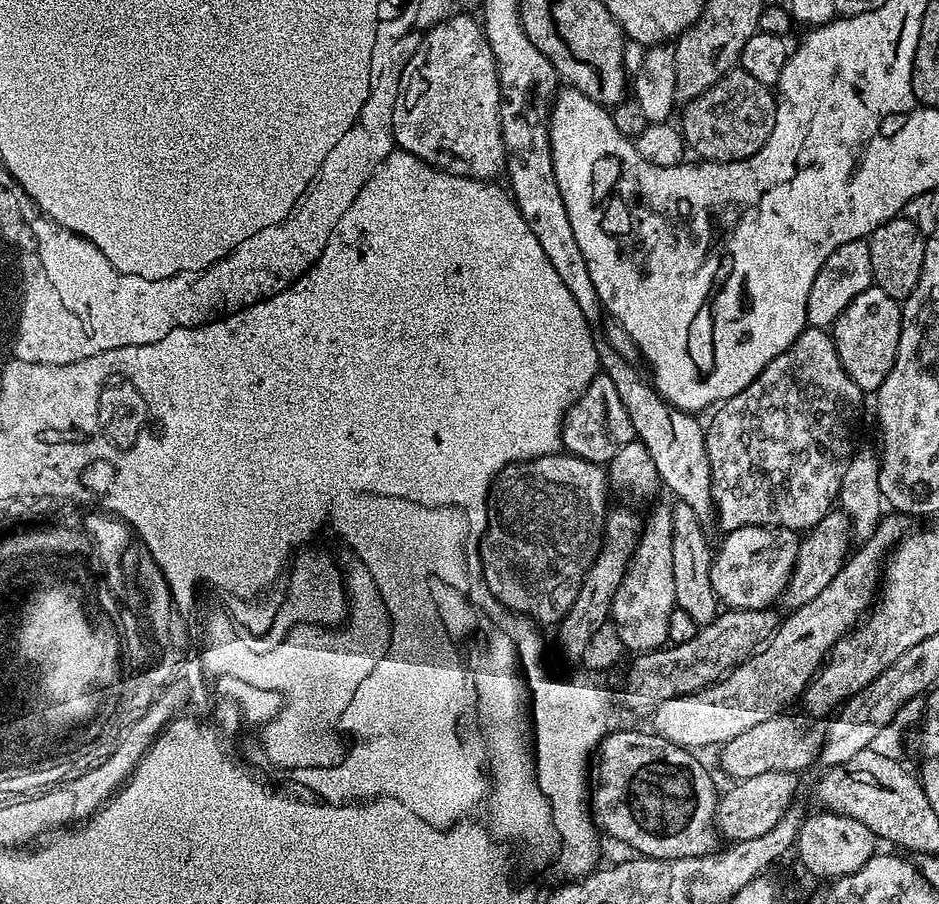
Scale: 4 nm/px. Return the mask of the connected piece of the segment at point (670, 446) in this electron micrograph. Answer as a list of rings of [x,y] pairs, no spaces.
[[[604,352],[600,355],[600,372],[609,375],[614,380],[614,385],[618,388],[618,394],[629,412],[630,420],[633,422],[633,430],[636,431],[635,439],[648,448],[654,464],[660,474],[660,483],[665,489],[667,487],[676,495],[675,499],[685,503],[688,508],[692,508],[698,516],[698,522],[705,529],[711,529],[714,524],[714,505],[712,502],[712,475],[710,474],[710,458],[706,454],[704,445],[704,433],[706,431],[703,423],[699,424],[697,417],[690,412],[684,412],[669,404],[655,387],[638,370],[635,363],[627,361],[626,358],[613,352]]]

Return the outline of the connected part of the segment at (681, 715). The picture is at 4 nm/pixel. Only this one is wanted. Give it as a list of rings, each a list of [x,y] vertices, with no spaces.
[[[885,515],[873,536],[863,541],[860,549],[857,547],[849,555],[842,570],[834,574],[834,582],[830,582],[830,586],[826,586],[826,590],[820,591],[815,598],[810,598],[806,606],[791,609],[788,617],[785,615],[781,619],[780,627],[767,644],[733,668],[727,676],[701,692],[661,700],[651,713],[651,727],[655,735],[669,744],[689,750],[708,748],[711,744],[722,746],[738,738],[738,734],[746,734],[746,730],[753,726],[781,715],[787,704],[795,700],[797,703],[808,689],[808,683],[820,671],[820,665],[828,659],[832,647],[848,635],[873,607],[882,584],[882,569],[905,535],[903,522],[899,515]]]

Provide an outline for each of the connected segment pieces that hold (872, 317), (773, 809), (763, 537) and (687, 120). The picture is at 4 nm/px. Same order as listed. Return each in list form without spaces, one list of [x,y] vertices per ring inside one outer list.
[[[873,286],[862,290],[862,294],[858,294],[858,298],[854,298],[854,302],[850,302],[850,306],[846,306],[846,310],[842,310],[842,314],[838,314],[832,323],[830,331],[838,358],[846,374],[854,378],[860,391],[865,394],[877,392],[894,366],[900,337],[900,310],[897,300]]]
[[[775,772],[774,774],[758,774],[758,778],[746,778],[733,783],[728,793],[719,797],[716,806],[716,827],[719,835],[728,839],[728,842],[739,842],[750,838],[762,838],[762,834],[770,834],[774,826],[793,807],[792,795],[796,792],[797,777],[791,772]]]
[[[742,526],[723,537],[720,549],[715,549],[710,570],[714,594],[725,609],[758,610],[776,603],[784,589],[798,558],[801,537],[788,528]]]
[[[737,66],[732,68],[710,90],[683,105],[684,117],[678,127],[684,134],[684,143],[697,152],[704,162],[725,164],[731,160],[745,160],[754,155],[770,138],[776,117],[776,98],[773,89],[758,82]]]

